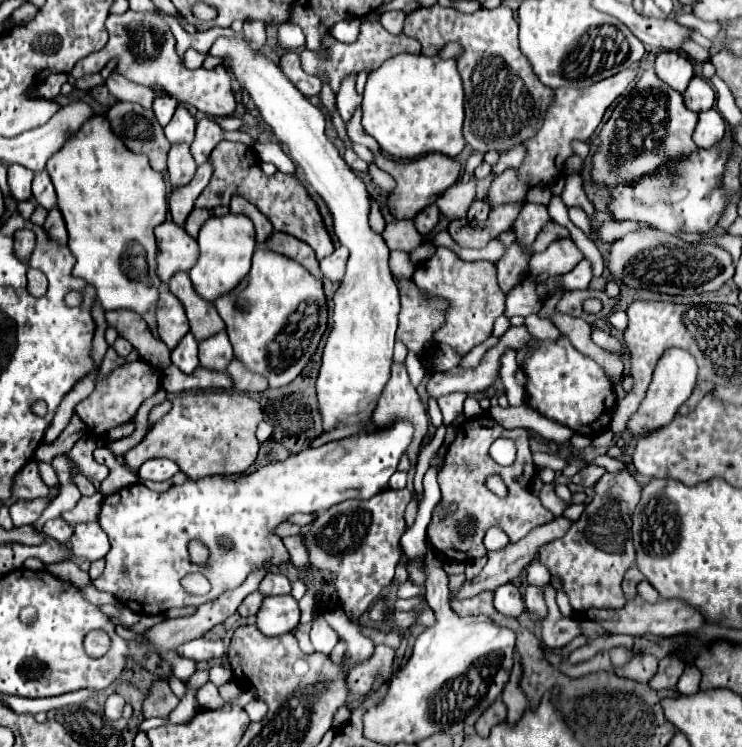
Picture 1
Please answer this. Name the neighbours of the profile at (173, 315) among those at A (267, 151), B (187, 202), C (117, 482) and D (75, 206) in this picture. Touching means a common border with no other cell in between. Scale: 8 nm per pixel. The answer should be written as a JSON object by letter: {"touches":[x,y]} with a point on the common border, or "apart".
{"A":"apart","B":"apart","C":"apart","D":{"touches":[158,298]}}

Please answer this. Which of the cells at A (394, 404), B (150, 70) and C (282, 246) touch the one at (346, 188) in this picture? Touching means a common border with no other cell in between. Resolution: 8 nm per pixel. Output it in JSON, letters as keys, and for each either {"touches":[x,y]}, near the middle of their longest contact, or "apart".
{"A":{"touches":[382,390]},"B":{"touches":[228,68]},"C":"apart"}

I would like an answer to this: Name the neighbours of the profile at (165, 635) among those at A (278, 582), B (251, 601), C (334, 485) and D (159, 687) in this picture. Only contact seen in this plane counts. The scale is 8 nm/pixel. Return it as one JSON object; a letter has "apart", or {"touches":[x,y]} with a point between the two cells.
{"A":{"touches":[261,579]},"B":{"touches":[244,598]},"C":{"touches":[236,586]},"D":"apart"}

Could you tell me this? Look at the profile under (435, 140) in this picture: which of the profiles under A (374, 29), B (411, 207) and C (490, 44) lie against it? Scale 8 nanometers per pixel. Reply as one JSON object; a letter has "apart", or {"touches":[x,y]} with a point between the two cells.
{"A":{"touches":[395,56]},"B":{"touches":[369,134]},"C":{"touches":[463,103]}}

